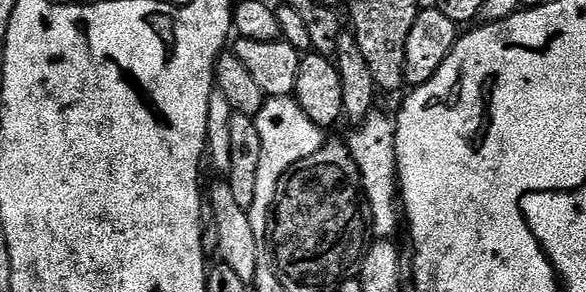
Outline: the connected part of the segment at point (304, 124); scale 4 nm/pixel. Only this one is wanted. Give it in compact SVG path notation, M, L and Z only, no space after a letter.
M287 95L274 99L266 98L263 109L255 118L263 144L263 154L259 157L259 174L255 180L255 201L247 210L251 229L255 229L255 241L265 245L271 239L271 216L275 189L279 185L283 173L287 173L287 169L291 169L291 165L311 157L311 153L315 153L315 149L319 149L327 142L327 135L319 125L315 125L315 121L311 121L311 117L307 117L307 113L303 113L296 98Z

